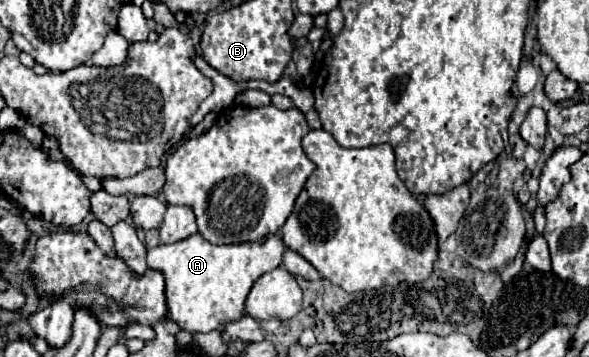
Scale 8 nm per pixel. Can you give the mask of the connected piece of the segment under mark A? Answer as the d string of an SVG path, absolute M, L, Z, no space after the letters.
M193 233L191 237L171 243L171 245L157 245L147 251L147 265L151 269L159 269L165 275L165 295L167 295L167 305L169 305L169 317L185 331L191 333L207 333L213 329L221 329L225 321L237 321L243 317L245 311L245 299L253 287L253 283L263 275L273 271L275 267L281 265L283 261L283 251L285 243L281 235L271 235L265 237L265 241L245 241L239 245L213 245L203 239L201 233Z

